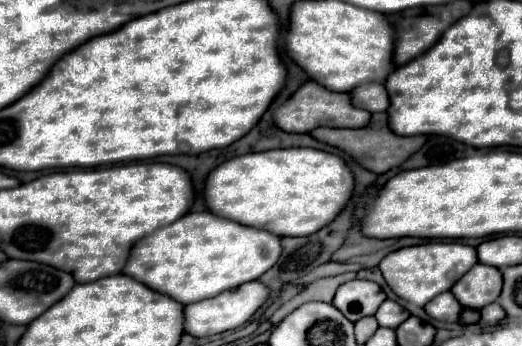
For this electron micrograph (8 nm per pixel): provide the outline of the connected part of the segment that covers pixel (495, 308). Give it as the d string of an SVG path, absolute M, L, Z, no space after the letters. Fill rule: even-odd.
M498 302L488 304L486 308L482 308L482 310L480 310L480 314L482 314L482 322L484 322L484 324L488 324L488 326L494 326L494 324L498 324L500 320L504 320L504 318L506 318L506 312L500 308L500 304L498 304Z

